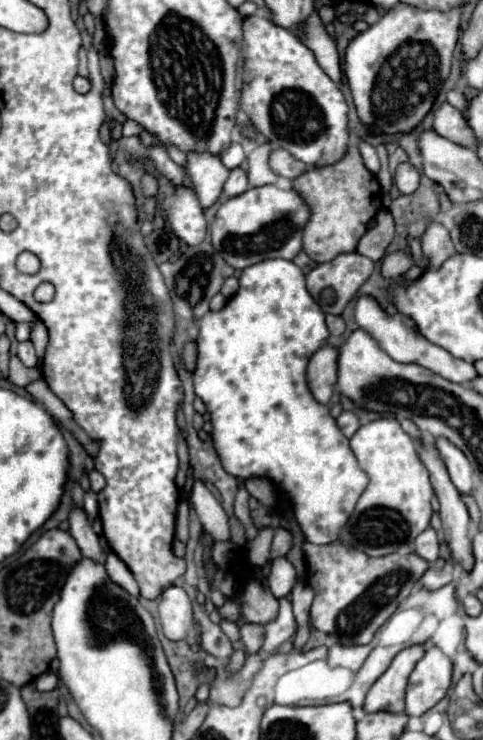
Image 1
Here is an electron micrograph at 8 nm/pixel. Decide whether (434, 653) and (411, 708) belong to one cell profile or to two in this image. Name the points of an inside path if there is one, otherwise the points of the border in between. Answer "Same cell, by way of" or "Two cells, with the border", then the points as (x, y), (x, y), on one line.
Same cell, by way of (422, 689)

